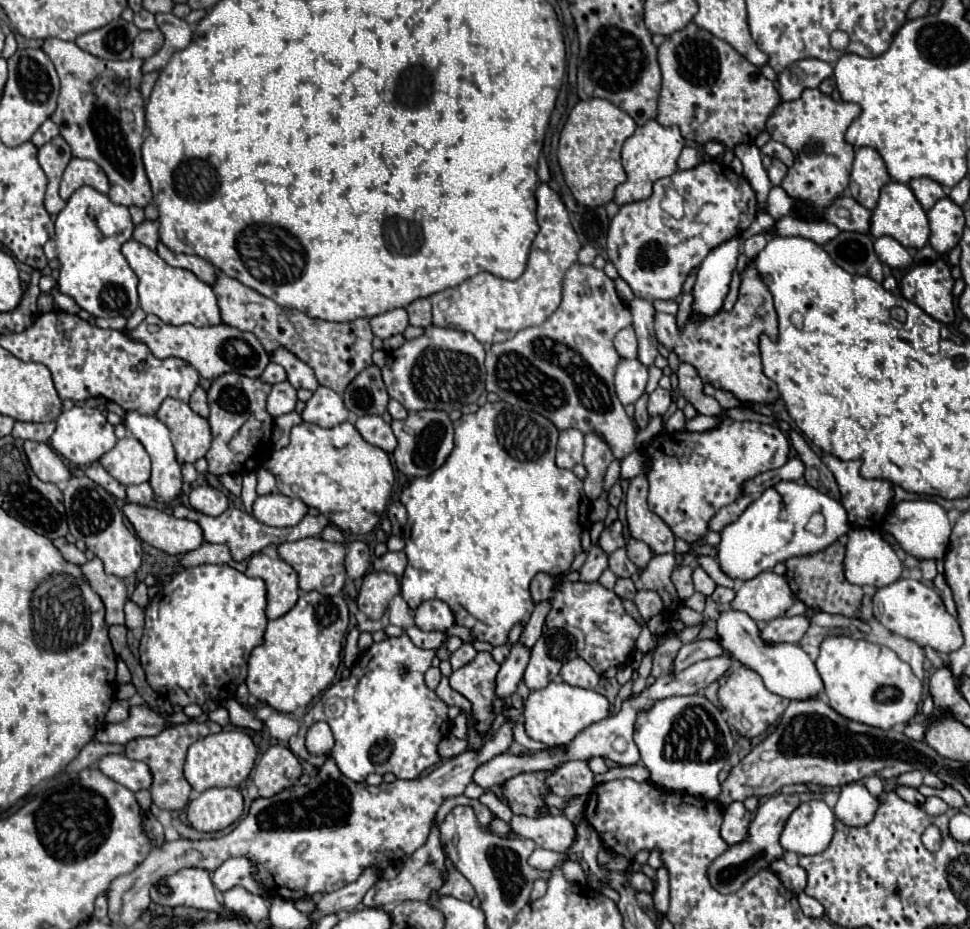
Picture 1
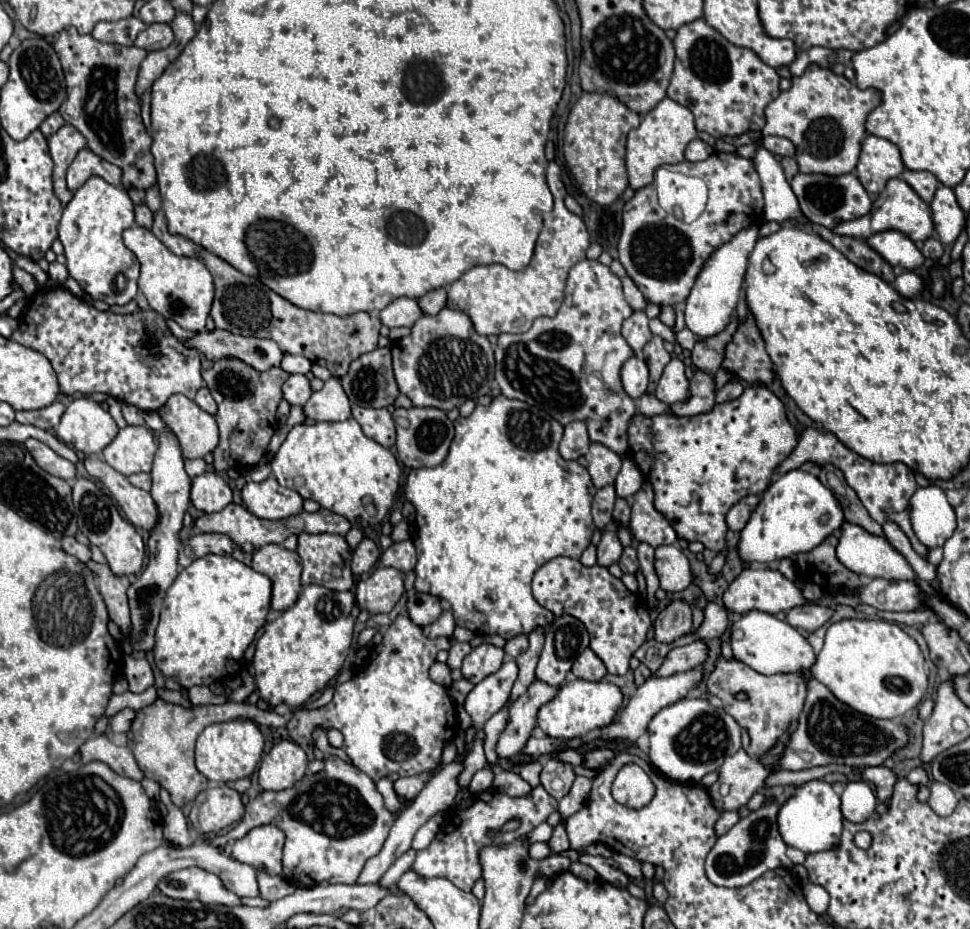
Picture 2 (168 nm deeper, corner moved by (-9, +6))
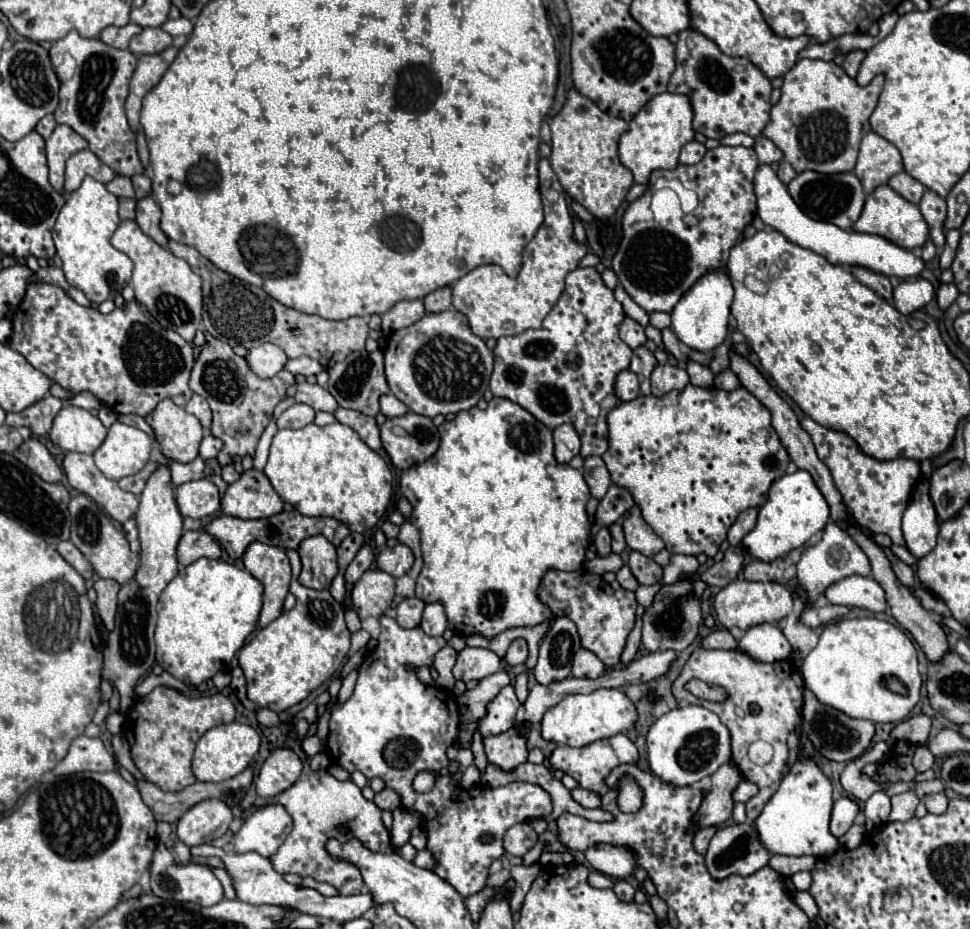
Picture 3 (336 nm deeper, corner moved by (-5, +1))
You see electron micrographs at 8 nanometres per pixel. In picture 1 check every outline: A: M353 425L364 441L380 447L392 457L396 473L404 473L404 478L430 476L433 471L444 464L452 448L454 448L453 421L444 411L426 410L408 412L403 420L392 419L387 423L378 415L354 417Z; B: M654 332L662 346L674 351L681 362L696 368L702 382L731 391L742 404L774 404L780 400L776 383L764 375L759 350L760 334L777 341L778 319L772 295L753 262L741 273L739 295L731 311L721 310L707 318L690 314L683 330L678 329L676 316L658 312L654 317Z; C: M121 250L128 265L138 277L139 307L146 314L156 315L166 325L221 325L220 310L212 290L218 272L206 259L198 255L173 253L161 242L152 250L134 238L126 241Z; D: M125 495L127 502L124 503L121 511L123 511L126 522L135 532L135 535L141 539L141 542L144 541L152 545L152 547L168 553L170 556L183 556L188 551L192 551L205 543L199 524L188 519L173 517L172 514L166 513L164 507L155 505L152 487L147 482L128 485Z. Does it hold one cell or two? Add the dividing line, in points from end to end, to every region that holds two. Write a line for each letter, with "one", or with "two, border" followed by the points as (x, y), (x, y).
A: two, border (389, 423), (396, 439), (396, 446), (393, 449), (392, 456)
B: one
C: two, border (155, 250), (161, 258), (172, 266), (191, 270), (211, 286)
D: two, border (127, 502), (141, 503), (154, 505)

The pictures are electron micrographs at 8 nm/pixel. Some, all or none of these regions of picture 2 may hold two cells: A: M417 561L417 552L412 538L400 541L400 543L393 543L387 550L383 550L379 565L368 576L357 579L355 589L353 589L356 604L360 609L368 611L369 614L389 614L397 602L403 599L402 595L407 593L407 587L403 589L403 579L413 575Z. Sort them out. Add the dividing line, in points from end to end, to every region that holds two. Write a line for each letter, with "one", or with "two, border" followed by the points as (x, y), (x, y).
A: two, border (379, 565), (392, 566), (400, 570), (405, 576)

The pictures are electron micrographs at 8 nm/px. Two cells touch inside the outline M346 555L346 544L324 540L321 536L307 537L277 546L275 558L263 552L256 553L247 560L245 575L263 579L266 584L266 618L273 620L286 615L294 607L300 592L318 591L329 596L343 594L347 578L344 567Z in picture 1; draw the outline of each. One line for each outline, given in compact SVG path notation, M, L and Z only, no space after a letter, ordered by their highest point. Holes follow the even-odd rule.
M321 536L307 537L277 546L277 556L280 556L298 573L300 592L318 591L321 595L343 594L343 587L345 587L347 578L344 567L346 555L346 544L324 540Z
M263 552L247 562L245 575L263 579L266 584L266 618L273 620L286 615L299 598L298 573L280 556L273 558Z

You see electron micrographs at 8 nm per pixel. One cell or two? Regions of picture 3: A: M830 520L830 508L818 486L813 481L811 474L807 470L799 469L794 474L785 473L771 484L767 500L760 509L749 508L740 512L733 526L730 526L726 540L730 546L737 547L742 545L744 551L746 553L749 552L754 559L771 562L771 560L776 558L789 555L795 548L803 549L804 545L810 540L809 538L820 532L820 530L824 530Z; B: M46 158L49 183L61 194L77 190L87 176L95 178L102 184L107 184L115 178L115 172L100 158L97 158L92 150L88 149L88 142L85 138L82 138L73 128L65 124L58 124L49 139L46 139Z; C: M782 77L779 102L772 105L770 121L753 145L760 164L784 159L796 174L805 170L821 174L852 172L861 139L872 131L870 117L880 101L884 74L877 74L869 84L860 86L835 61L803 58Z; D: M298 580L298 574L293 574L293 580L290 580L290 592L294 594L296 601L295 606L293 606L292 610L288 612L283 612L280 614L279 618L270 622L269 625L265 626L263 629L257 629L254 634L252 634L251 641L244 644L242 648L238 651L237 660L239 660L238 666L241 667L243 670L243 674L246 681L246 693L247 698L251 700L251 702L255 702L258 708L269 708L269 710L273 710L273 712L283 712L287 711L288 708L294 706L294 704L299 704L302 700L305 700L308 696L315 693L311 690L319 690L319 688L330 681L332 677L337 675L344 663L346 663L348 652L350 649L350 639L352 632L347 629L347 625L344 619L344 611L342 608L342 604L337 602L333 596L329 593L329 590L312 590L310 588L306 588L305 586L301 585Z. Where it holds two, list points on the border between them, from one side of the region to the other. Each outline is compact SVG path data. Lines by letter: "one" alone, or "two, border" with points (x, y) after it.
A: two, border (759, 509), (754, 526), (742, 538), (742, 544)
B: two, border (87, 149), (84, 148), (76, 151), (65, 162), (63, 172), (64, 192)
C: two, border (761, 135), (764, 135), (782, 153), (784, 158)
D: one

